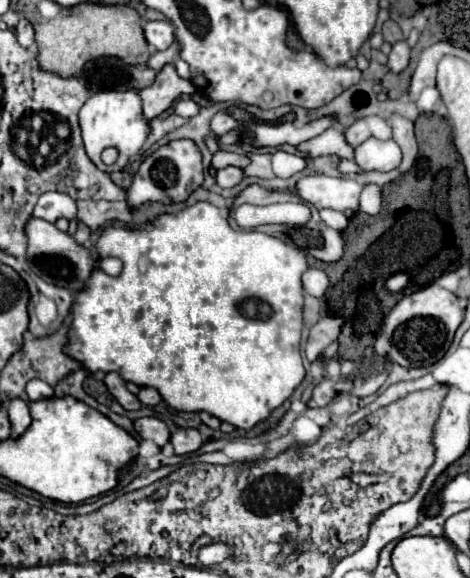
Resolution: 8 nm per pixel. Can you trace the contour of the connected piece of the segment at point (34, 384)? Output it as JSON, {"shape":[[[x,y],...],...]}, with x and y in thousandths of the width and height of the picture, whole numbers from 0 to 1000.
{"shape":[[[64,657],[55,664],[55,678],[64,692],[94,692],[94,689],[111,689],[115,685],[115,671],[102,668],[89,657]]]}

